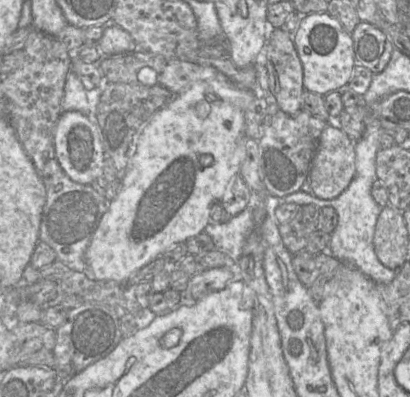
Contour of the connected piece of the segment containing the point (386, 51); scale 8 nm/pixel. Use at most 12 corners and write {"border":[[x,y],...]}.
{"border":[[359,21],[351,34],[356,64],[373,74],[388,65],[394,45]]}

